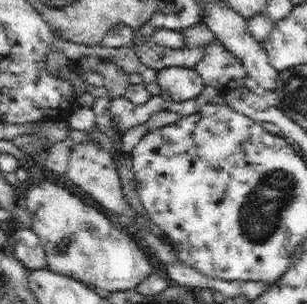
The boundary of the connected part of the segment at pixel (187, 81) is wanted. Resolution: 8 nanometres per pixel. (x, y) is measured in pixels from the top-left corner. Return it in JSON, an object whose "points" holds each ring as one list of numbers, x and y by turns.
{"points":[[169,66,159,70,156,82,161,87,162,98,177,102,197,98,205,87,195,68,181,66]]}

